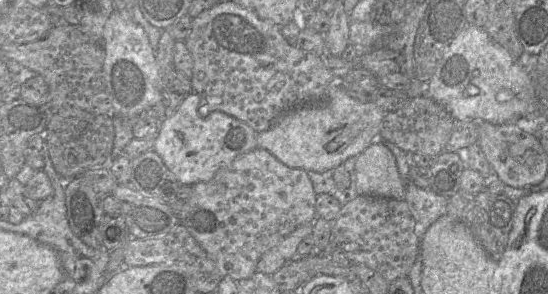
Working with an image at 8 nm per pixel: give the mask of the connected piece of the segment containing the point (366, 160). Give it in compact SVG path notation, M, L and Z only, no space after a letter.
M382 140L357 156L354 171L358 195L404 199L403 179L395 157Z

